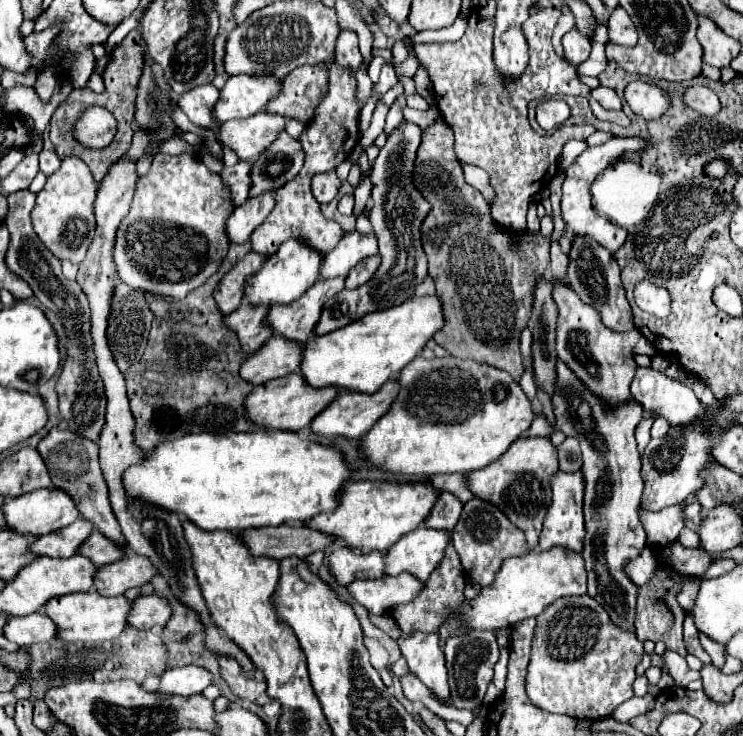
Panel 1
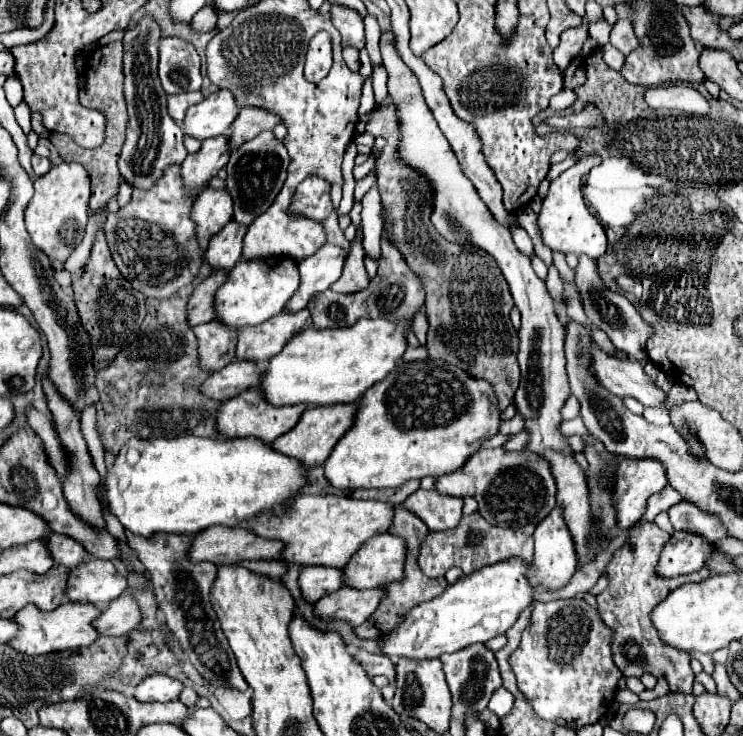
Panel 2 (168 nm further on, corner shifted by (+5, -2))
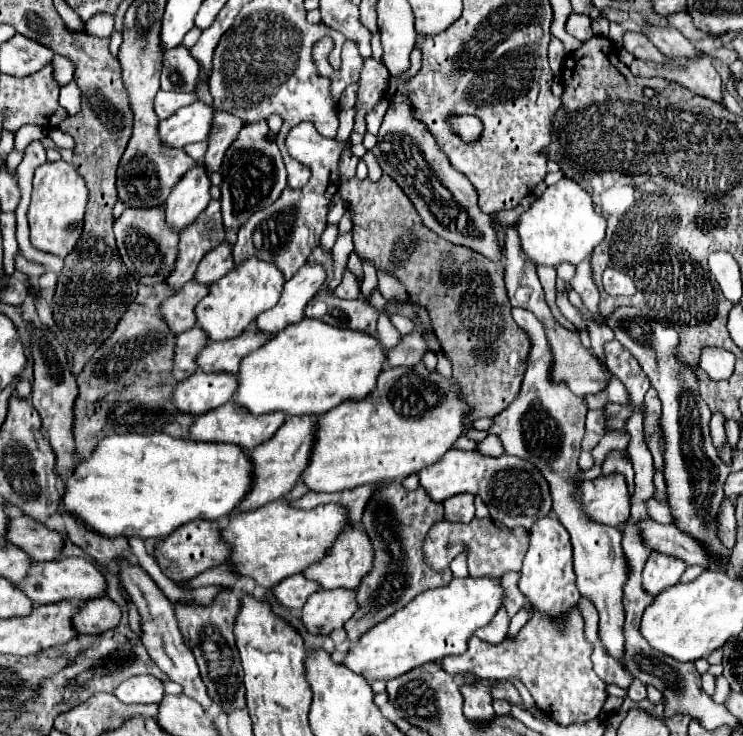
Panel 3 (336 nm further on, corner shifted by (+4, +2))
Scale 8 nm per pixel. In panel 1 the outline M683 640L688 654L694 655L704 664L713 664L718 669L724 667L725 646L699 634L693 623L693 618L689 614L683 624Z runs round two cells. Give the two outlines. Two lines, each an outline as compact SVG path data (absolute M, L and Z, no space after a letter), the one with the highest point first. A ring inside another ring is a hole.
M687 614L686 619L683 624L683 640L686 646L686 650L688 654L694 655L697 659L700 659L704 664L712 664L712 659L704 651L702 645L700 645L699 641L699 632L697 631L693 618L689 614Z
M699 634L699 641L704 651L706 651L712 659L712 664L718 669L722 669L725 665L725 646L715 643L715 641L712 641L712 639L707 638L707 636L703 634Z

